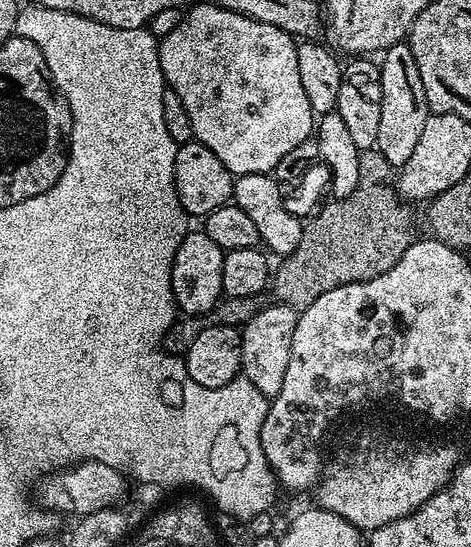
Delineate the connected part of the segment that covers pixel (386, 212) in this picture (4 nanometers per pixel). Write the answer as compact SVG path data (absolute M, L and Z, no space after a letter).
M377 147L373 149L363 149L359 152L358 158L360 159L360 183L356 183L356 191L352 191L352 195L347 197L340 197L337 199L330 199L325 202L305 222L306 226L301 226L298 235L298 246L296 251L292 251L287 257L281 258L280 264L282 266L275 268L272 273L272 293L274 289L273 300L275 302L290 305L293 309L299 311L306 309L310 304L316 302L318 296L324 294L326 291L332 290L332 288L340 287L342 284L352 284L357 281L367 281L372 279L376 275L384 275L384 271L388 271L392 267L396 267L396 263L404 255L404 251L409 247L412 234L410 234L410 209L411 206L403 202L397 188L396 188L396 169L395 166L388 163L388 159L384 159L384 155L380 155L380 151Z

